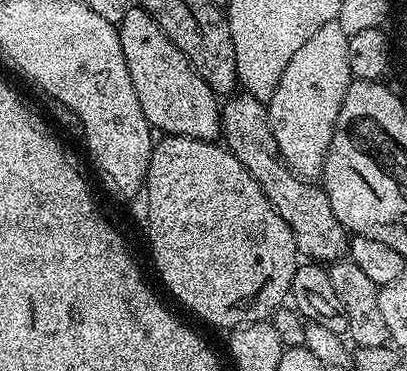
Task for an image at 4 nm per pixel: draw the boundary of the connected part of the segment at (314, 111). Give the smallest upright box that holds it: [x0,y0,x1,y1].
[267,21,351,181]

